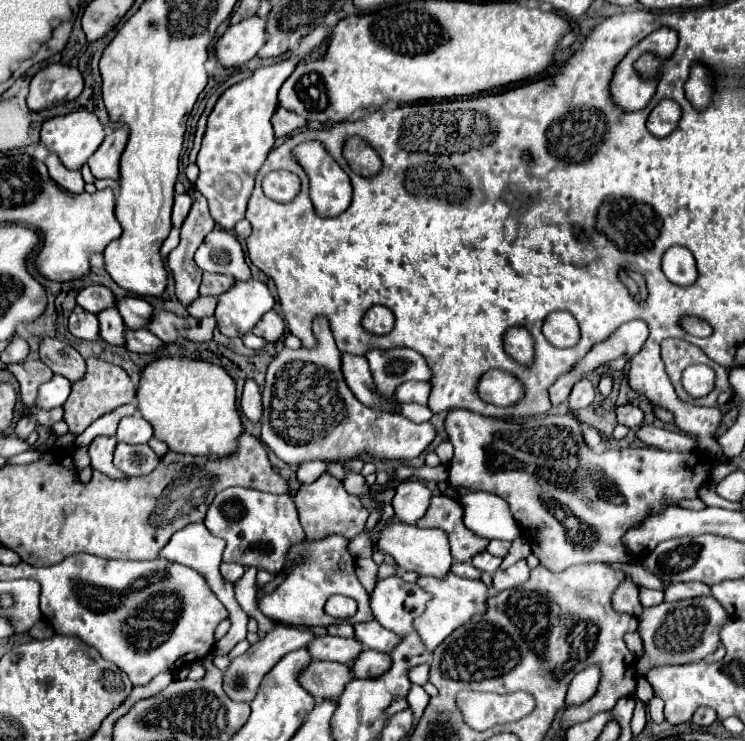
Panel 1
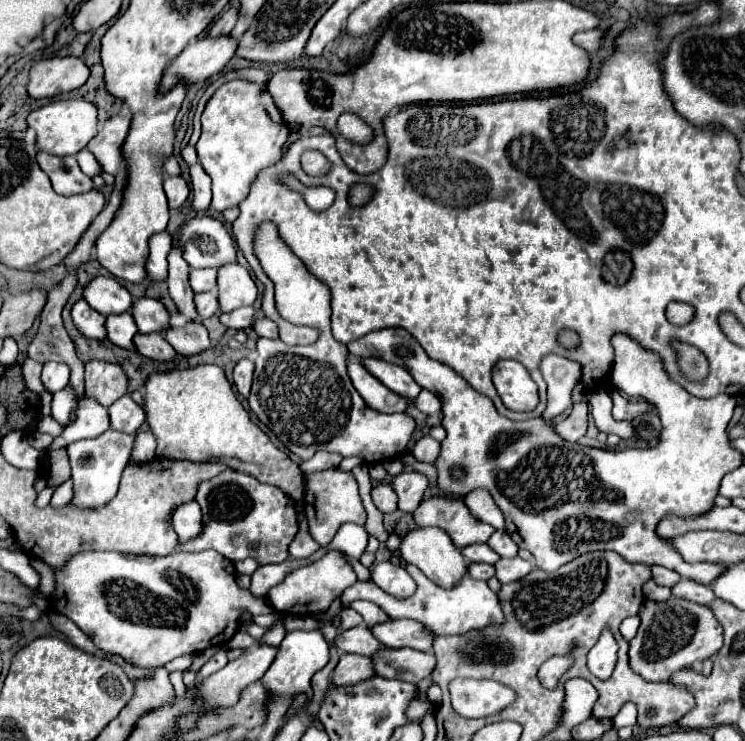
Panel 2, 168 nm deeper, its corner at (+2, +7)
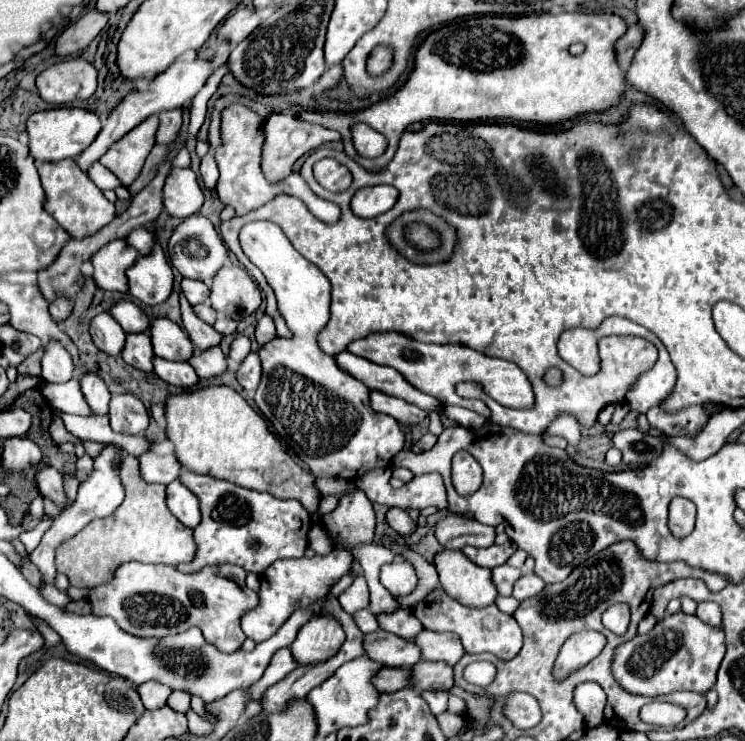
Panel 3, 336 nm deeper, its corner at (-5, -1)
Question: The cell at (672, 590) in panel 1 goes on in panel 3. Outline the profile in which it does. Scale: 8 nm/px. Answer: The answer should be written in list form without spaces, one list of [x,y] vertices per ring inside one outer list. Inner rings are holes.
[[[699,603],[697,605],[697,613],[695,613],[701,621],[705,621],[711,627],[723,627],[723,617],[721,617],[721,609],[717,603]]]

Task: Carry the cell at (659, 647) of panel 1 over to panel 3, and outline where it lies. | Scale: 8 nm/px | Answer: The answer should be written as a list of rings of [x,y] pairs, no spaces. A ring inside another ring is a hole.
[[[683,611],[665,615],[647,635],[635,635],[615,649],[611,673],[615,681],[633,695],[657,697],[679,689],[705,695],[715,685],[715,673],[725,655],[725,633],[705,625],[697,615]]]

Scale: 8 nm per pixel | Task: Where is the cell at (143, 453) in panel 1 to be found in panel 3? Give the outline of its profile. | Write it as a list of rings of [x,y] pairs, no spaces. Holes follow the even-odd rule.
[[[107,445],[101,455],[95,459],[95,469],[91,473],[91,477],[79,485],[79,493],[77,493],[77,499],[75,503],[61,511],[57,517],[53,517],[53,525],[45,531],[39,547],[29,555],[31,563],[35,563],[39,567],[39,571],[43,573],[43,581],[53,585],[55,583],[55,575],[57,575],[57,569],[55,569],[55,547],[61,545],[63,541],[67,541],[69,537],[73,537],[75,533],[79,533],[89,521],[93,519],[101,519],[101,517],[109,517],[125,499],[125,489],[121,485],[121,479],[119,479],[119,469],[115,467],[115,459],[117,455],[121,453],[119,447],[115,445]]]

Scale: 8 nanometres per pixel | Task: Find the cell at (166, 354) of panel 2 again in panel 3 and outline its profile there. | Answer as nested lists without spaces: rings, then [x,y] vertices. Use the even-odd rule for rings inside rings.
[[[155,357],[153,365],[155,365],[157,377],[161,377],[169,385],[189,389],[189,387],[199,383],[199,377],[197,377],[197,373],[193,371],[193,367],[189,363],[183,363],[183,361],[165,361],[161,357]]]

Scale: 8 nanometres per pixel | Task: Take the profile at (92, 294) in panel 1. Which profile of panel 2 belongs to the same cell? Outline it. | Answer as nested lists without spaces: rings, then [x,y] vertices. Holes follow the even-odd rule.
[[[94,277],[84,289],[84,299],[102,315],[124,313],[132,307],[132,295],[112,277]]]

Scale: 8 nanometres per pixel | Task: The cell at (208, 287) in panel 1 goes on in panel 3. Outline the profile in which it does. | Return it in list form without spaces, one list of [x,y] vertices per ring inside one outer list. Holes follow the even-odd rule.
[[[183,279],[181,281],[181,291],[187,297],[187,301],[191,305],[197,303],[209,303],[209,287],[201,281],[193,281],[193,279]]]

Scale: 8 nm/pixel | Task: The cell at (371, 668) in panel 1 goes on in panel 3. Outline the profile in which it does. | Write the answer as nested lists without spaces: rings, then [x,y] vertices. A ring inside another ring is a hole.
[[[419,661],[411,667],[413,677],[411,685],[415,689],[429,689],[429,691],[449,691],[453,687],[453,667],[445,663],[431,663],[431,661]]]

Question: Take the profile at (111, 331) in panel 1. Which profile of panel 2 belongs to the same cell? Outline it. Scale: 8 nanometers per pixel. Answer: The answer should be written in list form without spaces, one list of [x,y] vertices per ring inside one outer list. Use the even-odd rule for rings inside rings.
[[[120,313],[120,315],[106,317],[106,331],[108,331],[108,339],[114,345],[120,345],[124,349],[134,349],[132,339],[138,333],[138,329],[136,329],[130,313]]]

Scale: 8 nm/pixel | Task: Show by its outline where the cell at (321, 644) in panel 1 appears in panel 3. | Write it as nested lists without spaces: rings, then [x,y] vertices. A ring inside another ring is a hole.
[[[375,631],[365,635],[365,651],[371,659],[381,661],[383,665],[401,665],[401,667],[413,667],[421,661],[421,649],[415,645],[415,641],[397,637],[389,631]],[[389,661],[405,661],[405,663],[389,663]]]

